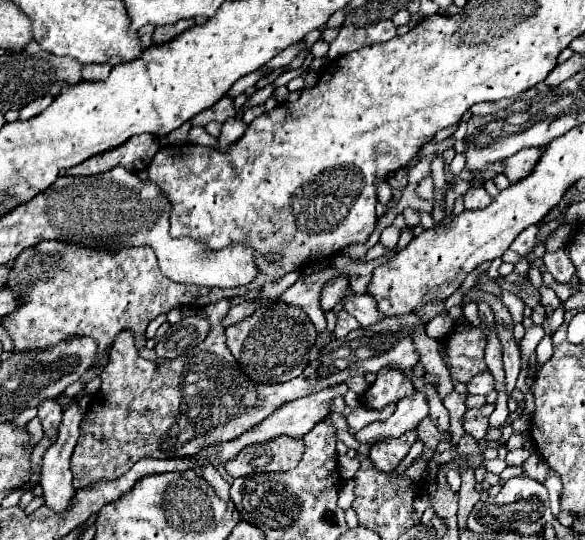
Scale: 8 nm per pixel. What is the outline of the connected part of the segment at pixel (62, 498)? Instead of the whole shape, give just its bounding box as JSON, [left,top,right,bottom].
[40,394,84,512]

